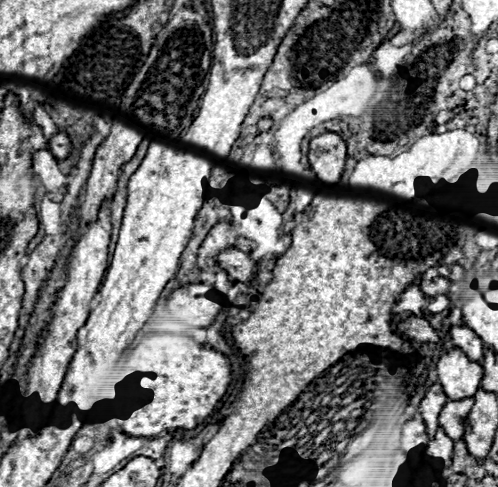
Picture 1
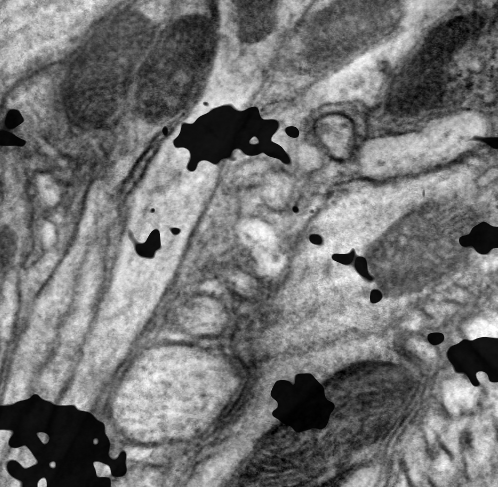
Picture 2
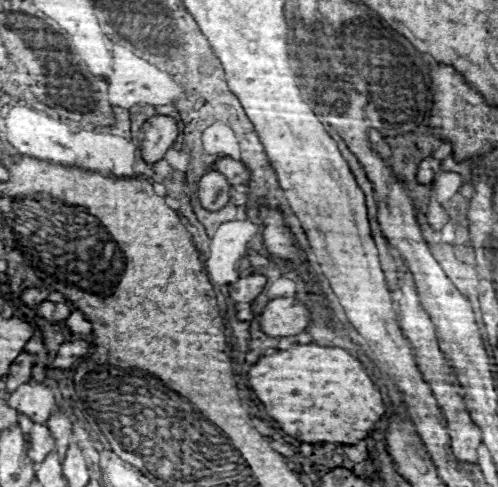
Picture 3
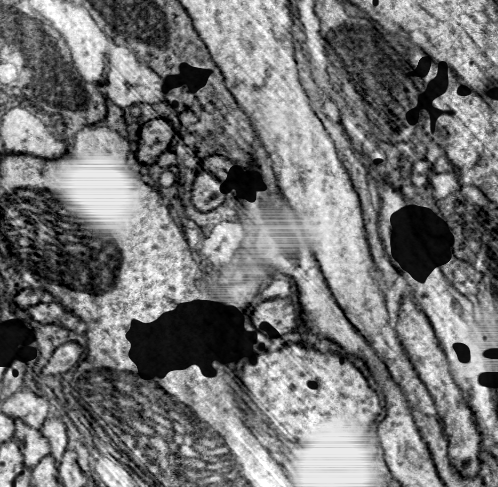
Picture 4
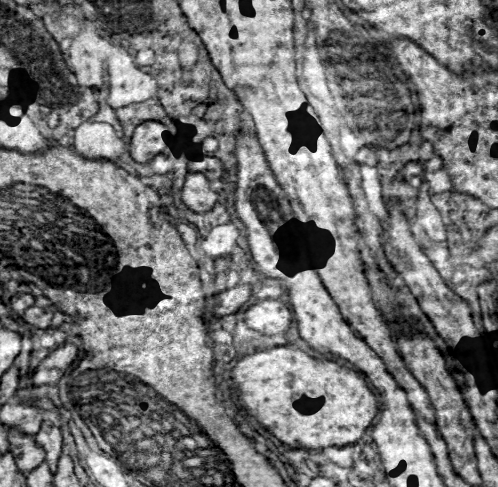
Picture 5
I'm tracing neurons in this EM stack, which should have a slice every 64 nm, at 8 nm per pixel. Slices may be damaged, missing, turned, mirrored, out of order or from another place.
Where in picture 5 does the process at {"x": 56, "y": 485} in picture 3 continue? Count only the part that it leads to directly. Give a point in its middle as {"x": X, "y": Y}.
{"x": 40, "y": 482}

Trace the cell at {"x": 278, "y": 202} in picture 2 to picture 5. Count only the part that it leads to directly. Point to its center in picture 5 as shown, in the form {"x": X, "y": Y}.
{"x": 196, "y": 195}

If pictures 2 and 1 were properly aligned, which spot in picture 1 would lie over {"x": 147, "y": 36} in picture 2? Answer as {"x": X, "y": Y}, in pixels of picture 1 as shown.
{"x": 143, "y": 55}

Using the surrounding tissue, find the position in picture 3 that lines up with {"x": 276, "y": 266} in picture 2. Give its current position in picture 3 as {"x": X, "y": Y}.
{"x": 221, "y": 266}

